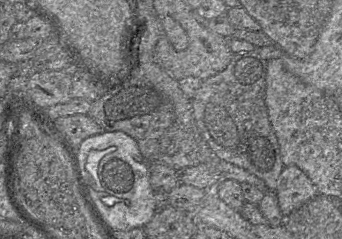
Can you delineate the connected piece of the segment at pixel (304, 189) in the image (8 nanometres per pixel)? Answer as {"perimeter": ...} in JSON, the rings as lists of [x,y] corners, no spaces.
{"perimeter":[[[294,165],[283,168],[274,193],[285,218],[318,195],[311,180]]]}

